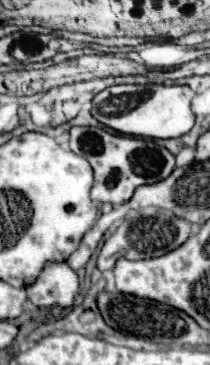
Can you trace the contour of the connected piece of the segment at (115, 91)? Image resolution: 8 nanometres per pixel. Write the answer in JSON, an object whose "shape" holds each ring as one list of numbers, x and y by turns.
{"shape":[[116,84,104,88,92,98,92,116,120,132,142,138,180,138,188,134,194,126,194,114,190,110,190,100,194,92,190,86,164,86,164,84]]}

